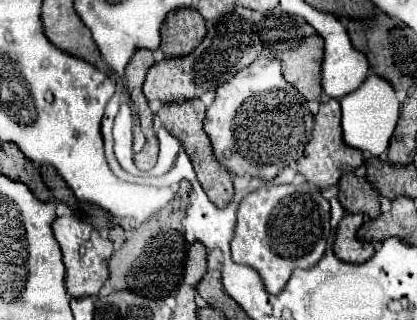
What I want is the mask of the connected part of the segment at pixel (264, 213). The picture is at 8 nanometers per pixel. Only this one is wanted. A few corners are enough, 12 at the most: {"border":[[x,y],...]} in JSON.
{"border":[[307,182],[239,204],[233,262],[279,294],[319,262],[329,202]]}

